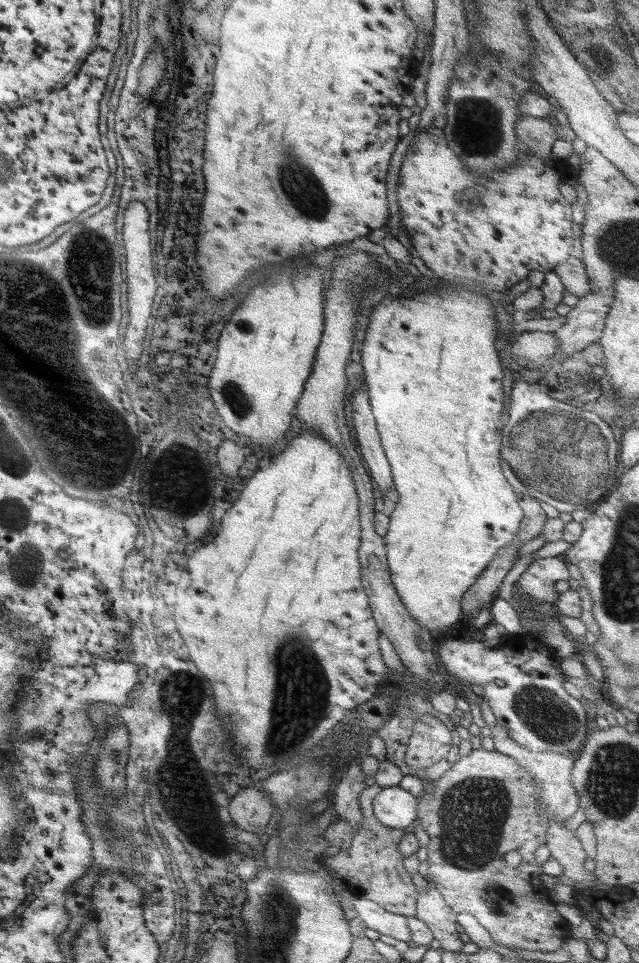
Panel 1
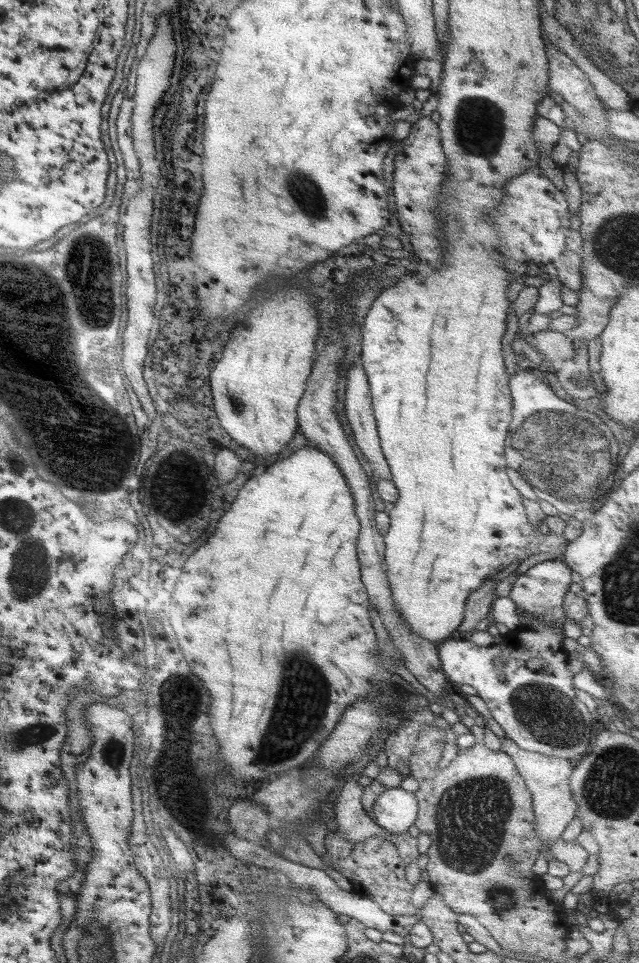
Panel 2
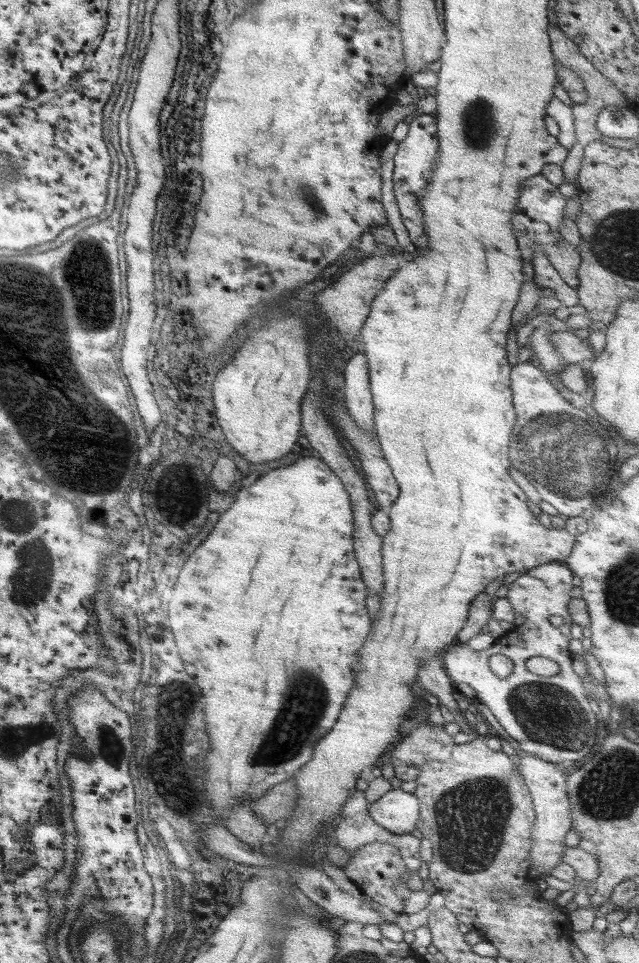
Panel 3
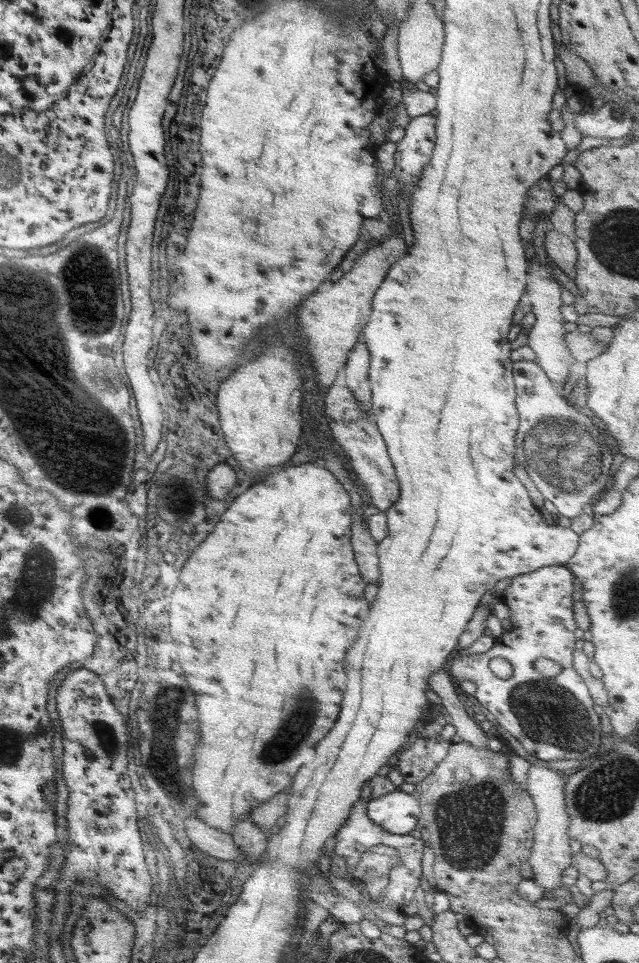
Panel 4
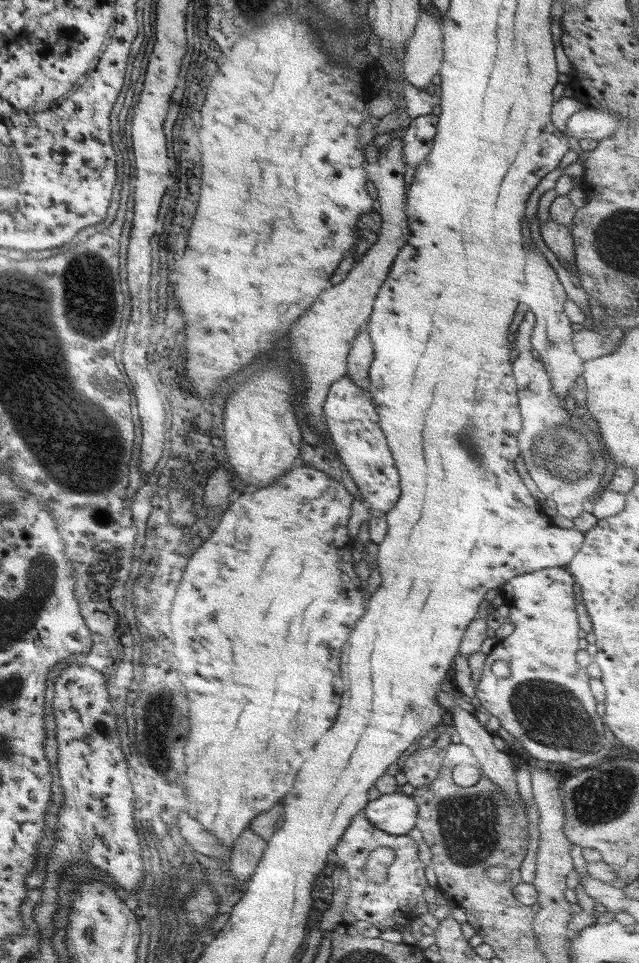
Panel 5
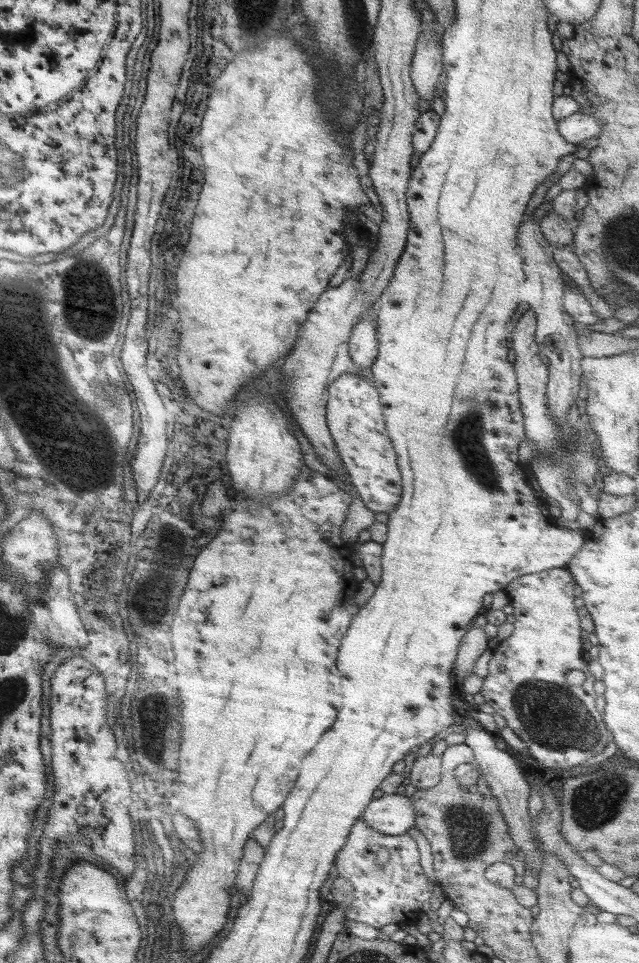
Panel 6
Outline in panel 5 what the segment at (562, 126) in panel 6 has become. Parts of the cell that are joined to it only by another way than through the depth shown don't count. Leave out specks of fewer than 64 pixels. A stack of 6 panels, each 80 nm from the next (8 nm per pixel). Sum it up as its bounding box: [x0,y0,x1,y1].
[564,109,618,140]

